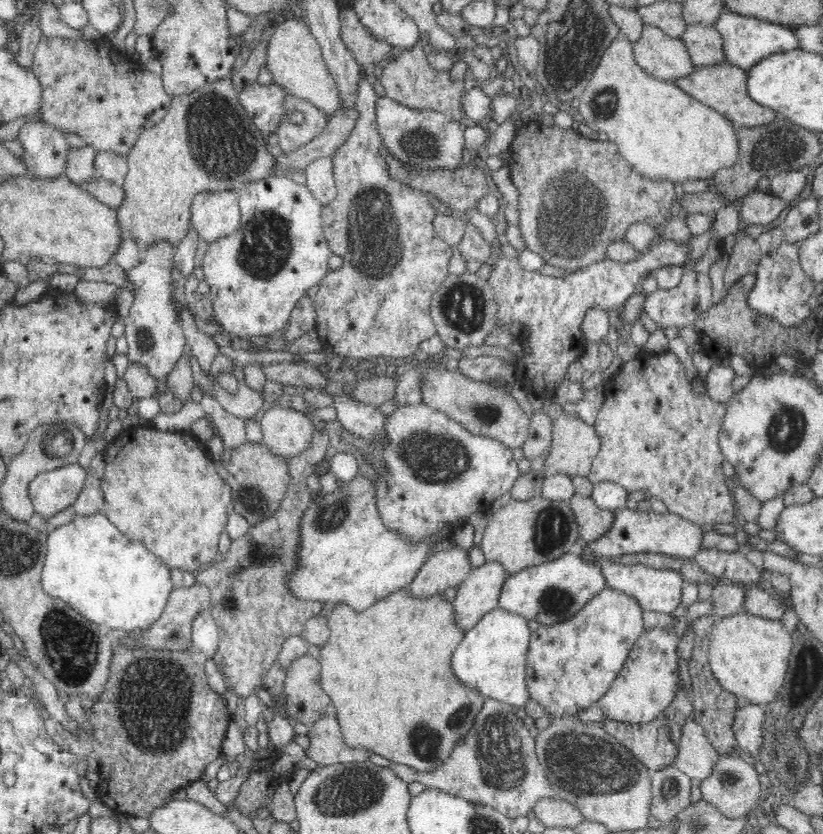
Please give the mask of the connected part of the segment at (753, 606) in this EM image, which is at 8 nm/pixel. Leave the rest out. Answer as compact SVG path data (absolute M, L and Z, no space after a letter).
M755 585L746 590L744 608L746 613L767 620L781 621L785 614L781 599L775 596L768 587L763 586Z

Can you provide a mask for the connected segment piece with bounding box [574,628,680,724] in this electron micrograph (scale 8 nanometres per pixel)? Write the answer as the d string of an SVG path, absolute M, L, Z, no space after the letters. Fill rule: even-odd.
M670 628L644 630L630 648L632 652L628 654L608 692L600 700L578 712L574 718L582 722L608 720L636 724L656 719L670 706L679 687L678 641L679 636Z

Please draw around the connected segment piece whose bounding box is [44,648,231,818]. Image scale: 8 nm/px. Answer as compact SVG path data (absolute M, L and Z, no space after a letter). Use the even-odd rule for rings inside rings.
M130 648L112 652L106 690L96 700L93 713L90 716L86 714L95 730L93 735L84 733L82 726L77 735L72 734L50 716L45 717L44 725L49 737L63 750L98 761L97 796L104 805L126 816L148 818L152 810L165 804L164 800L169 795L200 781L204 769L222 754L222 742L231 714L222 694L216 694L206 682L205 664L209 660L202 653L189 649L184 650L186 654L172 652L168 660L130 660L128 666L128 652Z

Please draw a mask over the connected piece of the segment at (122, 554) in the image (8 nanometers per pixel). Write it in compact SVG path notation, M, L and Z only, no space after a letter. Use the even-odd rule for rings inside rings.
M103 512L84 517L76 515L66 526L49 531L47 544L47 556L42 566L42 589L51 597L68 602L73 610L86 616L90 622L129 633L149 629L162 616L168 596L174 589L170 579L171 569L149 552L142 542L122 535Z

